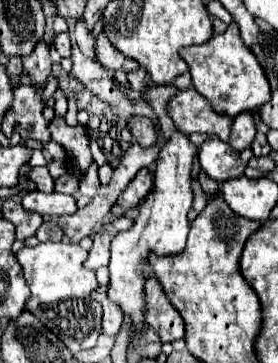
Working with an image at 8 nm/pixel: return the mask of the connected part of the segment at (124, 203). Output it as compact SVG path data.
M141 169L135 175L135 179L127 185L127 189L121 193L121 197L117 199L117 203L113 207L113 213L125 215L127 211L135 209L145 199L145 195L151 191L151 187L153 187L153 179L149 175L149 169Z

